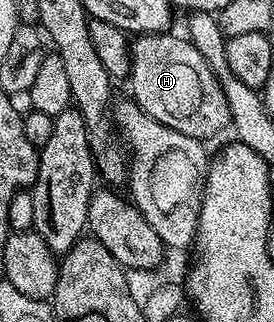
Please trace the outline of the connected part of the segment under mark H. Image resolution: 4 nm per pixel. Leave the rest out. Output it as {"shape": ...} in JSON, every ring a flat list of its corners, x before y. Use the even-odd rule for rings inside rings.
{"shape":[[174,34,138,35,131,42,128,80,134,94,131,96,148,117,176,129,176,133,207,141,231,126,228,97,224,97,224,89,200,49,192,46,189,38]]}

